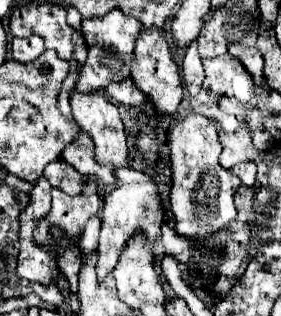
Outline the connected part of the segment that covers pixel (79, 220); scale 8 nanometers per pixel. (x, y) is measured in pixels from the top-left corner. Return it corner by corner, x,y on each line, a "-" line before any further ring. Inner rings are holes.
87,176
87,184
83,188
83,196
71,198
61,190
53,190
53,208
51,212
41,218
41,222
35,224
33,240
37,244
47,244
47,252
55,252
57,258
63,256
65,250
79,244
79,238
85,230
87,218
99,208
99,196
97,196
97,182
93,176
-
51,228
63,228
65,238
61,242
55,242

